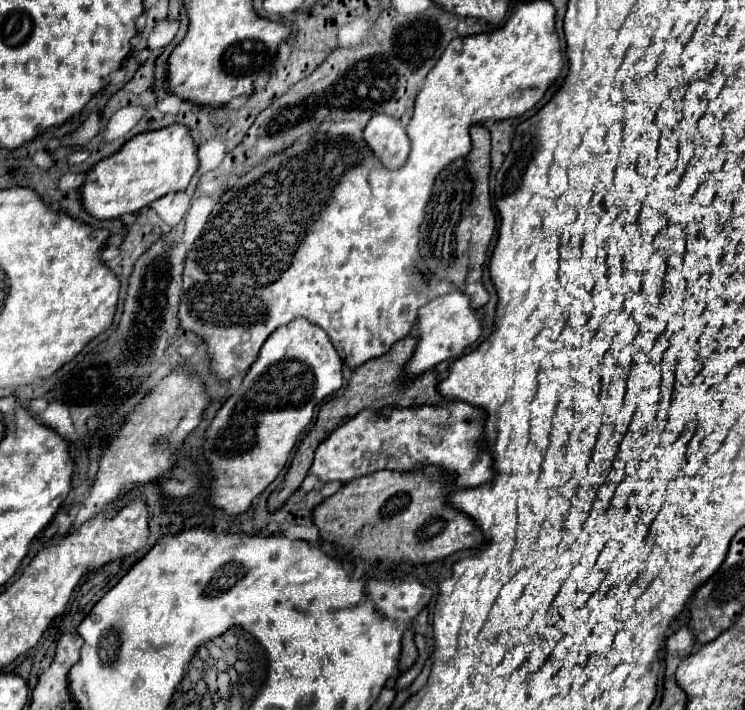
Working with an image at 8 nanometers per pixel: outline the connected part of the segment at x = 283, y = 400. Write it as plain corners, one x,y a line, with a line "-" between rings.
303,318
277,328
267,338
267,342
259,352
259,358
243,378
239,390
221,406
215,420
205,432
203,456
211,468
213,478
207,496
209,504
225,510
229,516
237,516
251,506
251,502
279,476
279,472
287,464
299,434
313,420
315,408
327,396
331,396
343,386
341,366
343,362
335,352
335,348
331,346
327,334
319,326
313,326

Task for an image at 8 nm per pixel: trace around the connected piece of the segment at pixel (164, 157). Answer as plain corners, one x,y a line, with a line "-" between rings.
171,124
161,130
137,134
117,154
91,168
81,188
83,208
99,220
111,220
129,212
139,212
169,192
185,190
197,168
197,146
187,126

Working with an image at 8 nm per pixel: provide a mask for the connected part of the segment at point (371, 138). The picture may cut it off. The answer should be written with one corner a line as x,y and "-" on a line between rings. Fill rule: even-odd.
375,114
363,130
363,140
387,170
397,170
407,162
409,138
399,120

